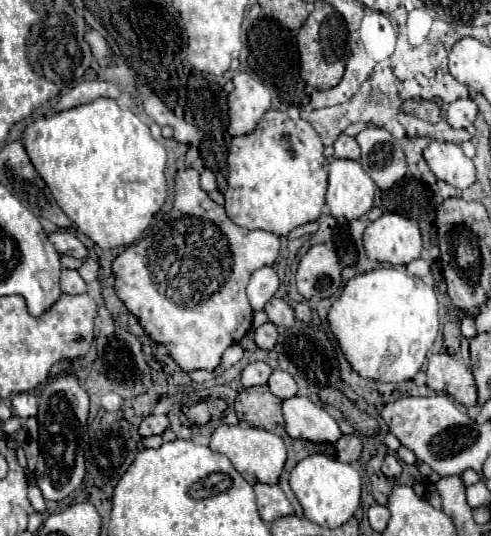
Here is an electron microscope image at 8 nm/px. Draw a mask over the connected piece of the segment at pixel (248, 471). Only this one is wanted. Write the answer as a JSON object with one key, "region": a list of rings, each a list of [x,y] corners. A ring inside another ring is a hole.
{"region":[[[237,424],[237,426],[219,426],[211,434],[211,444],[209,448],[213,452],[225,454],[233,468],[251,484],[279,484],[279,476],[283,472],[285,460],[287,460],[287,448],[283,440],[267,430],[261,428],[251,428],[249,424]]]}

